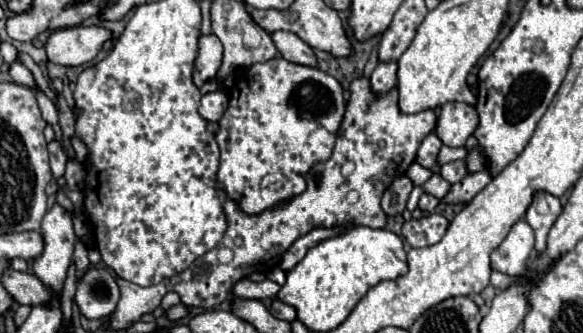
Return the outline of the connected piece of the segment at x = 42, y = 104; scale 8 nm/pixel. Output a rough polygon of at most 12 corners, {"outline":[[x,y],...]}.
{"outline":[[37,90],[37,102],[43,118],[55,128],[57,140],[61,130],[57,126],[57,110],[41,90]]}

